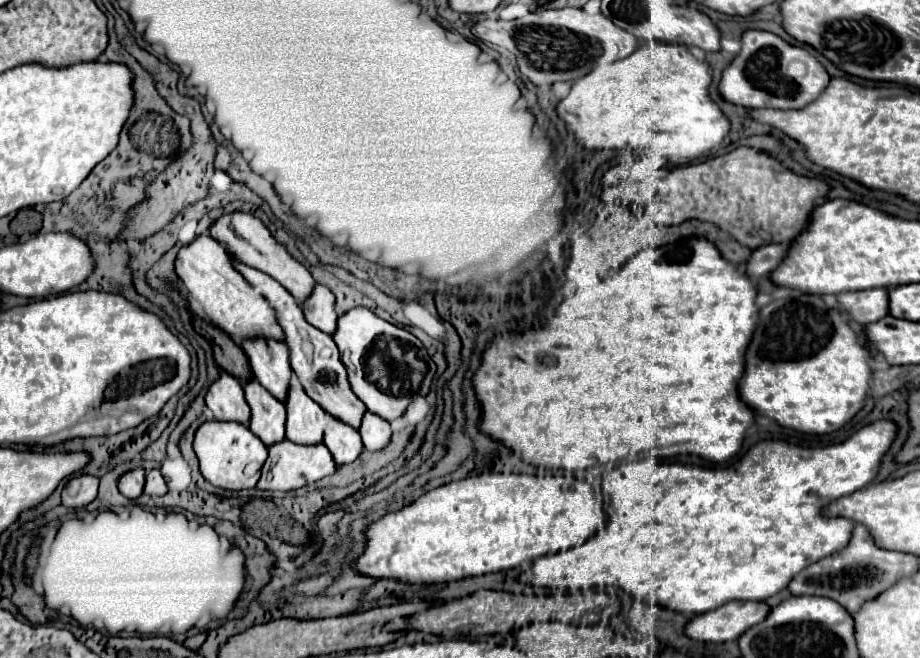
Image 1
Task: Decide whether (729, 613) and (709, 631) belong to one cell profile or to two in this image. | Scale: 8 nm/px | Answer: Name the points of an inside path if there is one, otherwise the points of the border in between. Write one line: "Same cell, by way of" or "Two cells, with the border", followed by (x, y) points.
Same cell, by way of (715, 618)

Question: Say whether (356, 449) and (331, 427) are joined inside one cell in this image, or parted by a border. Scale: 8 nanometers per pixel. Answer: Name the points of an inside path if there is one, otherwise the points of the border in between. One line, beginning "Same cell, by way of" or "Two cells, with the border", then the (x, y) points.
Same cell, by way of (349, 432)

